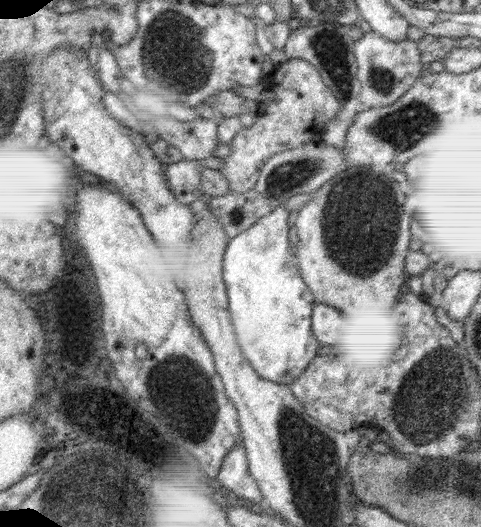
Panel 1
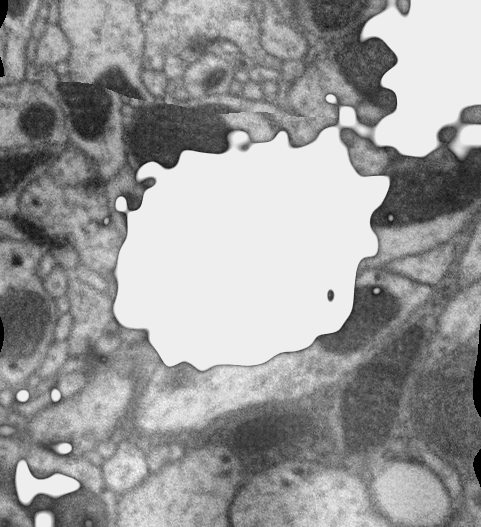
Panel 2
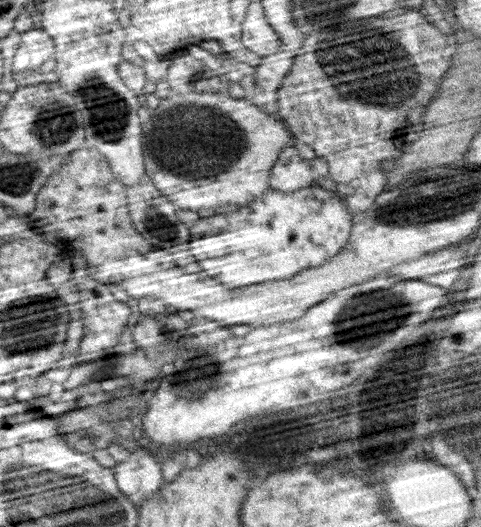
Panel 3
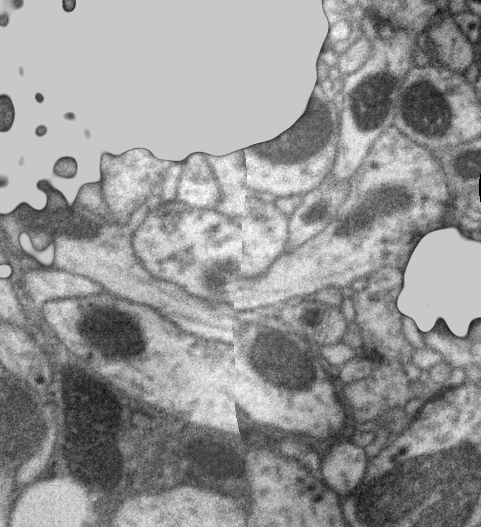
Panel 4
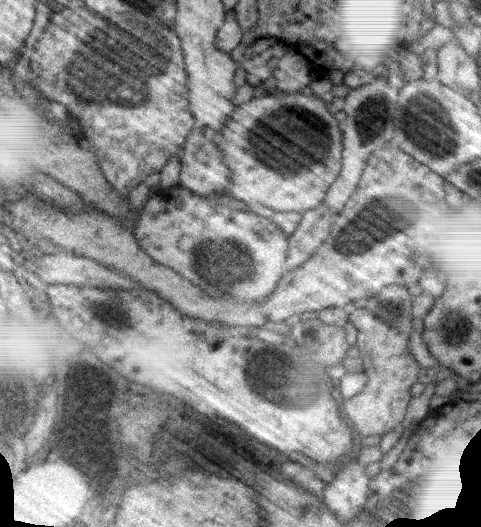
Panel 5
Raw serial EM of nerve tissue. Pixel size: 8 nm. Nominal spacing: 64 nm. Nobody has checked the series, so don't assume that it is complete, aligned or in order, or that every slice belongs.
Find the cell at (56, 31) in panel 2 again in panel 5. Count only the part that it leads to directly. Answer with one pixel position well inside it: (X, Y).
(455, 68)

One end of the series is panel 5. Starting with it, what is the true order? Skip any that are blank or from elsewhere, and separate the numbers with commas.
5, 4, 3, 2, 1

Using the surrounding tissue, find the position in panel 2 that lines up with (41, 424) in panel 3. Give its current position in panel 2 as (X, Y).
(24, 422)

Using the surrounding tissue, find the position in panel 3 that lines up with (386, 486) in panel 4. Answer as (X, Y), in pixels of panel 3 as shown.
(93, 501)

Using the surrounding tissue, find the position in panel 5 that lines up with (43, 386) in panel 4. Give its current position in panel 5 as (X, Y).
(42, 371)

